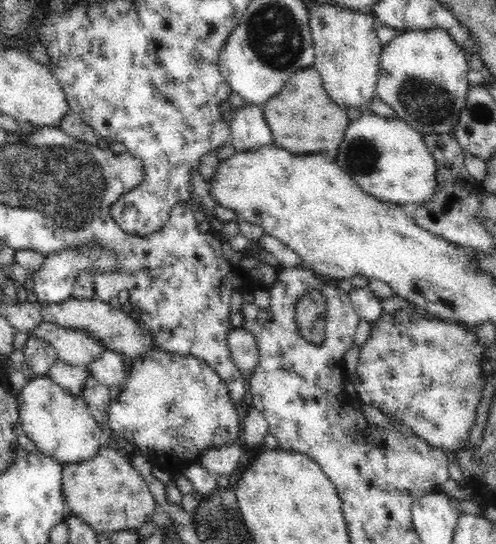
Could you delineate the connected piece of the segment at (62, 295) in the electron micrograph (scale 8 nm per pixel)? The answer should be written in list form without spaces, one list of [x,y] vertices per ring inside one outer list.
[[[93,245],[84,249],[67,249],[64,253],[50,254],[44,258],[43,266],[34,273],[33,287],[39,303],[56,305],[65,302],[72,293],[77,277],[82,271],[111,271],[117,268],[117,257],[109,249],[101,249],[101,245]]]

